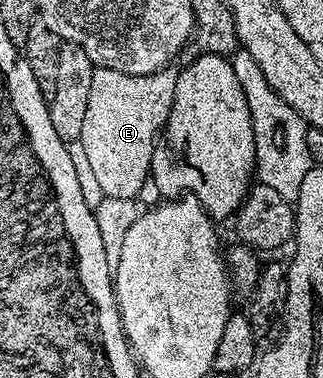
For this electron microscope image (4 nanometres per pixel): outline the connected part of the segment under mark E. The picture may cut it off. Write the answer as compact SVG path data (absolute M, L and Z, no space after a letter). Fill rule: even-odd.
M97 68L91 79L90 98L87 103L85 122L79 141L84 145L89 164L104 196L118 199L138 197L144 183L147 184L153 151L158 138L168 121L173 106L174 90L177 87L177 72L173 68L162 69L150 75L132 76L110 68Z

